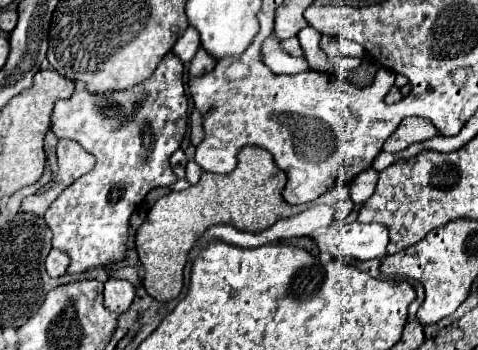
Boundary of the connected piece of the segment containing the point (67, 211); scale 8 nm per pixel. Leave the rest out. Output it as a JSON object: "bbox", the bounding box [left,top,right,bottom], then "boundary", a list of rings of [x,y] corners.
{"bbox":[45,52,188,274],"boundary":[[[169,52],[159,62],[153,76],[133,88],[107,94],[91,94],[87,90],[81,90],[75,92],[69,100],[55,102],[51,116],[53,134],[57,138],[75,140],[97,158],[95,168],[89,174],[81,176],[77,182],[73,182],[69,188],[65,188],[45,214],[45,222],[53,230],[53,248],[67,252],[71,258],[71,266],[67,272],[79,274],[123,260],[127,228],[133,210],[145,200],[149,190],[157,186],[171,186],[177,180],[171,170],[169,158],[175,150],[179,150],[181,140],[188,130],[188,100],[183,71],[181,60],[177,60],[177,56]]]}

